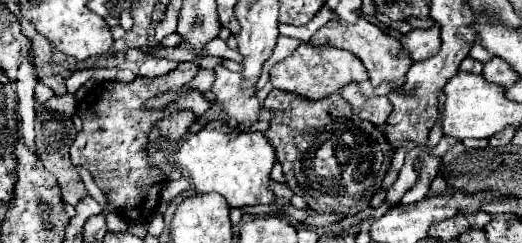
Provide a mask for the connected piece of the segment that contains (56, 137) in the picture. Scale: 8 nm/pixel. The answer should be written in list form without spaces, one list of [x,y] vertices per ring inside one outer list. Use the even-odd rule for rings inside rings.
[[[44,110],[36,116],[36,154],[38,154],[40,162],[44,164],[44,168],[58,180],[58,186],[62,188],[62,200],[66,200],[72,206],[76,206],[76,202],[82,196],[86,196],[86,188],[76,172],[76,166],[70,162],[70,156],[68,156],[68,150],[70,150],[74,138],[76,138],[74,124],[64,112]]]

